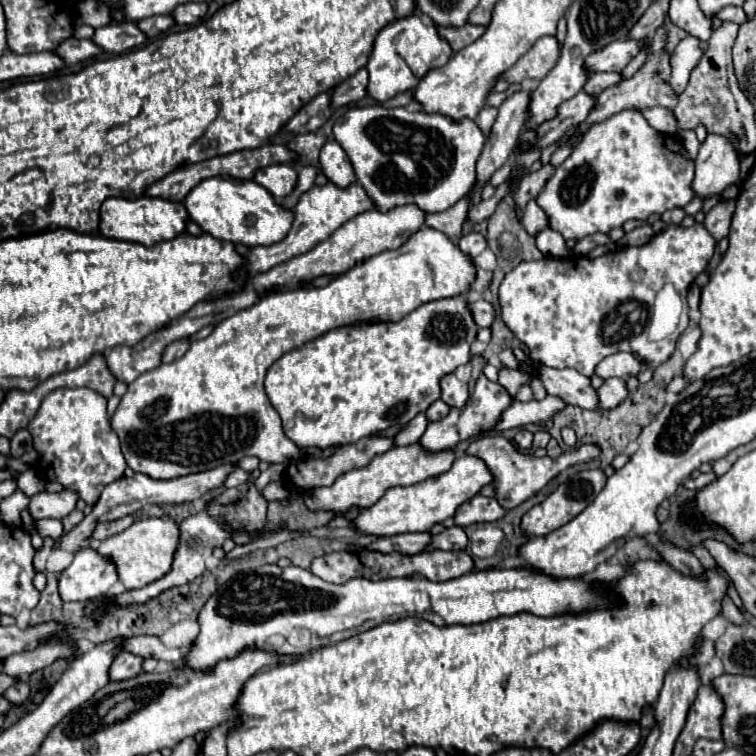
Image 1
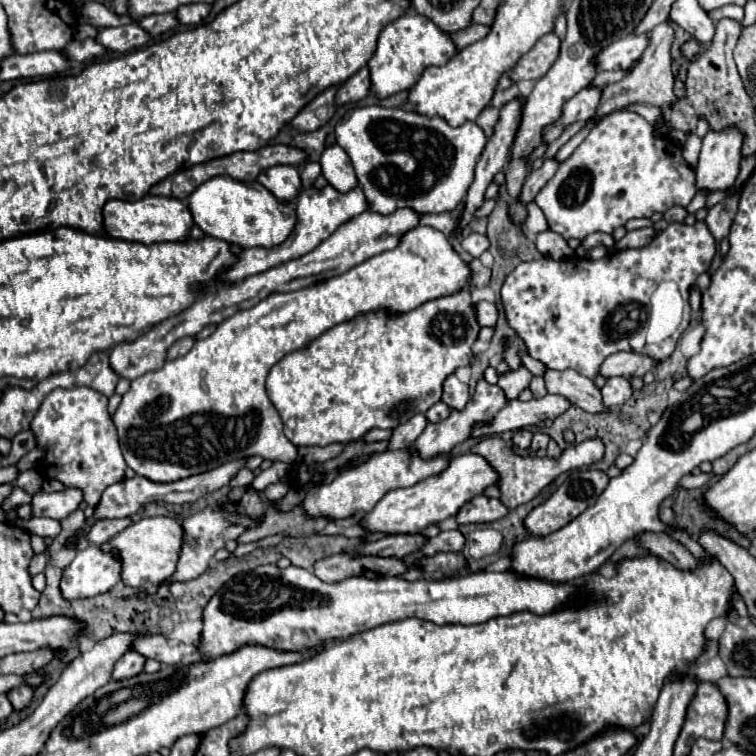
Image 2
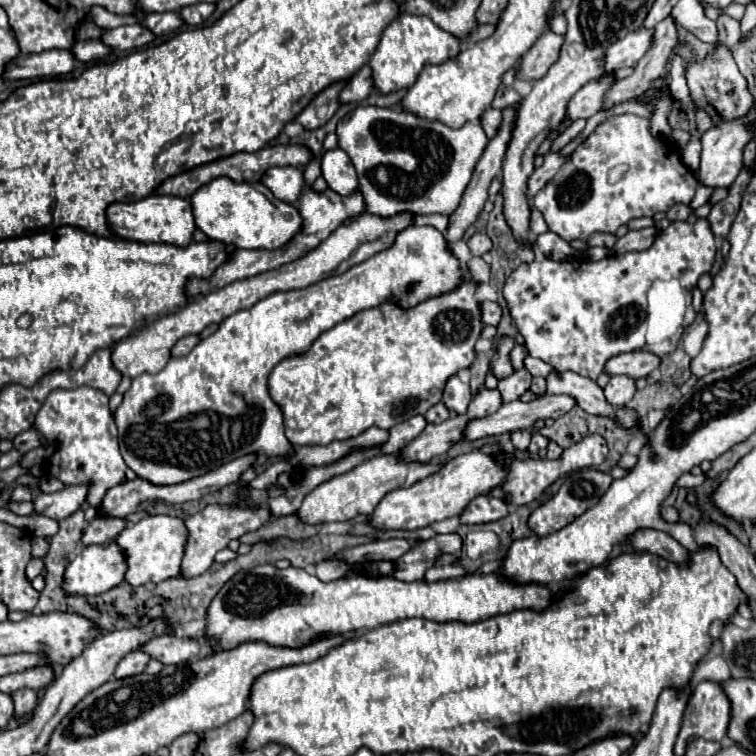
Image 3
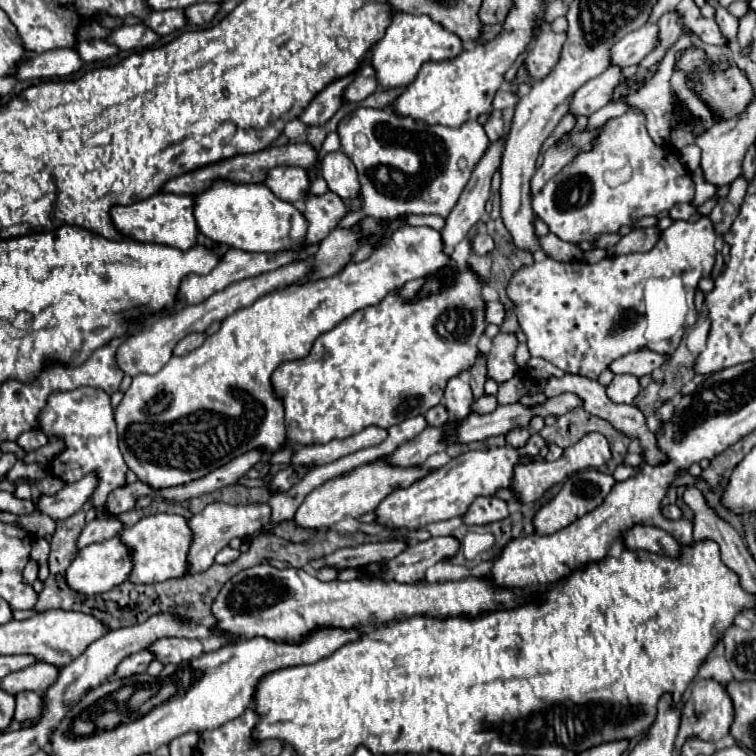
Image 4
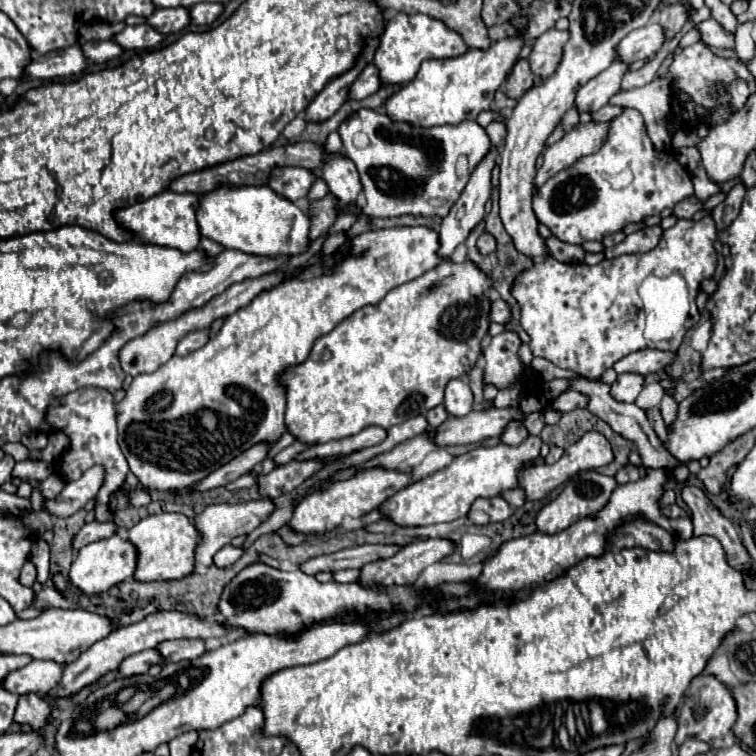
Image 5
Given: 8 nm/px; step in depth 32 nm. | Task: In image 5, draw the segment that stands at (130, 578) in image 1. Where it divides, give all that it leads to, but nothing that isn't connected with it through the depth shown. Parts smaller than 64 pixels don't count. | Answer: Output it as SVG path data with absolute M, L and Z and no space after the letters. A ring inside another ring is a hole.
M162 512L148 516L140 520L134 528L130 528L128 540L138 548L138 566L134 574L136 580L182 580L194 572L194 558L196 548L202 542L202 532L188 516Z

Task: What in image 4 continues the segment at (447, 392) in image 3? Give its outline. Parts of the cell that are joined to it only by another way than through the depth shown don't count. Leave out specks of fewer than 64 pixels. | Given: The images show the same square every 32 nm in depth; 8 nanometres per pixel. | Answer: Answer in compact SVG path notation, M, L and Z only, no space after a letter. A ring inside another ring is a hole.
M452 378L446 386L442 404L446 406L446 410L450 412L450 416L454 418L466 418L470 414L470 406L472 406L474 398L472 398L472 390L466 382L462 382L460 378Z

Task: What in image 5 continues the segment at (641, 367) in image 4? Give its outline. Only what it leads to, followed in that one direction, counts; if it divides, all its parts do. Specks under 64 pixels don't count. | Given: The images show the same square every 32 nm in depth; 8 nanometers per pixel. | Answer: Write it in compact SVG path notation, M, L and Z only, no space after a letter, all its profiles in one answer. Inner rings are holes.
M640 350L634 354L624 356L620 362L616 362L614 370L618 374L622 372L636 372L636 374L652 374L666 366L670 366L676 360L676 352L670 350Z

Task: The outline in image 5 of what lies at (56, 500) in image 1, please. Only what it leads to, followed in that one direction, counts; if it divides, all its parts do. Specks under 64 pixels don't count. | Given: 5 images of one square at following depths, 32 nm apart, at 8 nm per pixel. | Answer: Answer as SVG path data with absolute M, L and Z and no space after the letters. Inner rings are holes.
M92 466L90 470L86 470L80 476L80 480L66 482L60 496L56 500L46 500L44 508L46 508L46 512L50 512L54 516L62 516L62 518L72 516L74 512L84 508L84 504L88 500L96 498L102 484L104 484L104 468Z

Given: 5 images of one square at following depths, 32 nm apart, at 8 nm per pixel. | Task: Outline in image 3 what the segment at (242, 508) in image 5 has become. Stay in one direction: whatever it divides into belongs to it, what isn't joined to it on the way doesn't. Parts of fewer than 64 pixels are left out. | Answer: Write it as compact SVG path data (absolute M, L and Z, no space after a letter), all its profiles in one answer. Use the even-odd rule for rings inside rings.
M212 504L206 506L202 512L188 516L186 526L188 526L188 550L184 554L184 574L182 578L192 578L202 572L206 572L212 566L212 560L218 550L228 546L228 540L240 538L248 532L256 532L260 526L264 526L270 518L270 510L264 506L258 508L248 508L248 506L228 506L228 504Z

